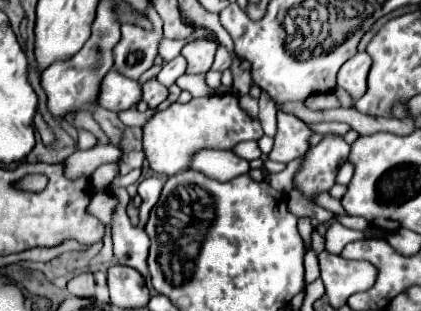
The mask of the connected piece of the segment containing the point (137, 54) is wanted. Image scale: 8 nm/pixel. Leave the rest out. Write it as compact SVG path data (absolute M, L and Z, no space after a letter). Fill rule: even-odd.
M133 23L121 27L121 41L113 49L113 67L129 79L139 79L141 71L147 71L157 55L157 45L161 39L161 27L143 29Z

